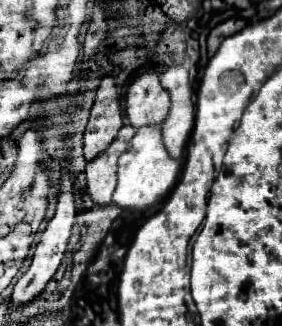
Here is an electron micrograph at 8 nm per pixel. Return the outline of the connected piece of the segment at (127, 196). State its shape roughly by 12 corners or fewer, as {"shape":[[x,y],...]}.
{"shape":[[141,126],[119,156],[113,202],[145,210],[169,196],[181,162],[161,126]]}

